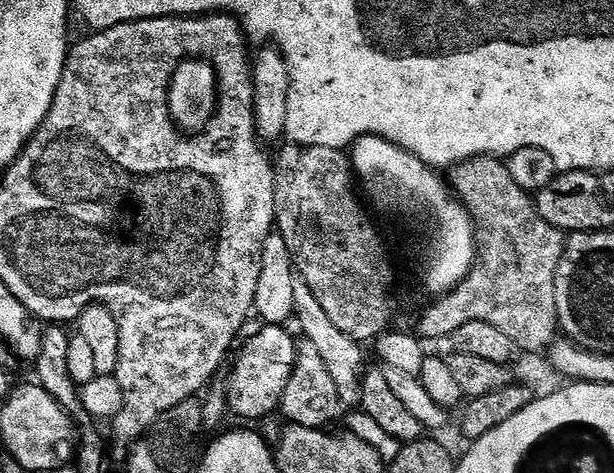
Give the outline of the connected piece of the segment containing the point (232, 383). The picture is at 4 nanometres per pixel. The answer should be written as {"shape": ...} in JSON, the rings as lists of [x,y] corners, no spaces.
{"shape":[[[278,324],[261,329],[245,342],[240,353],[235,353],[236,365],[226,383],[228,411],[233,417],[241,416],[244,420],[260,420],[275,413],[282,402],[282,394],[286,394],[286,382],[290,382],[290,374],[294,374],[297,337],[292,337],[287,327]]]}

